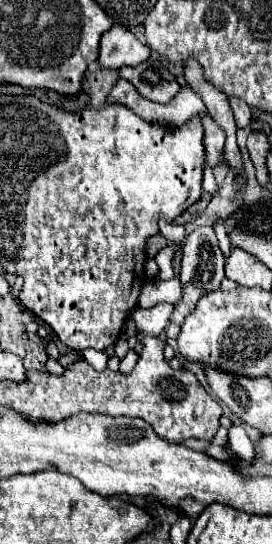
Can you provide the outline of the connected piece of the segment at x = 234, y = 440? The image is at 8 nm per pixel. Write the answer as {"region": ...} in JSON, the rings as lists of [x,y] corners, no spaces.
{"region":[[[233,424],[229,428],[229,440],[231,440],[231,448],[241,454],[245,460],[253,460],[253,442],[249,440],[247,432],[239,426],[239,424]]]}

